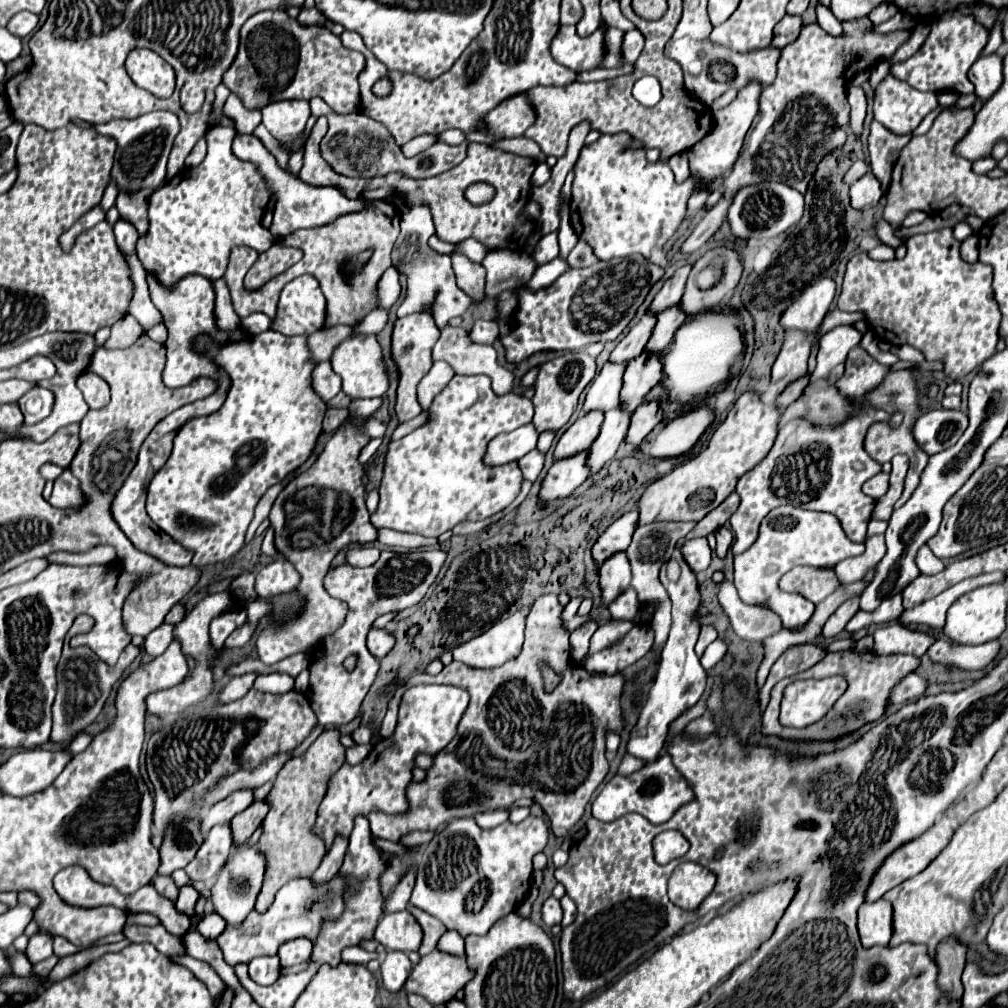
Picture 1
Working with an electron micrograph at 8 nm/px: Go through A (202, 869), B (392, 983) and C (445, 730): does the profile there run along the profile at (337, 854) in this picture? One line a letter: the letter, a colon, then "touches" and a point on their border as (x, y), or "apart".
A: apart
B: apart
C: touches (333, 842)

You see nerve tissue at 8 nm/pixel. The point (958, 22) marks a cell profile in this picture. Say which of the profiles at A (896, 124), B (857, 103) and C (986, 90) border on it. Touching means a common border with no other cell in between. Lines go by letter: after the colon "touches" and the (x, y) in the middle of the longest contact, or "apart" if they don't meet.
A: touches (911, 85)
B: apart
C: touches (967, 75)

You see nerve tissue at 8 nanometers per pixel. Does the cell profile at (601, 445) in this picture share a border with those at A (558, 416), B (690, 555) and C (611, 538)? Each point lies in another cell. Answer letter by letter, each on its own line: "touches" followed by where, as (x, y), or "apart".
A: apart
B: apart
C: apart

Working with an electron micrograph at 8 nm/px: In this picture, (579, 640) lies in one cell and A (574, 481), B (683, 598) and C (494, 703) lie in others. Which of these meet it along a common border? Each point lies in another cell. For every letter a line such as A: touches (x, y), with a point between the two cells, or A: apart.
A: apart
B: apart
C: touches (569, 648)

